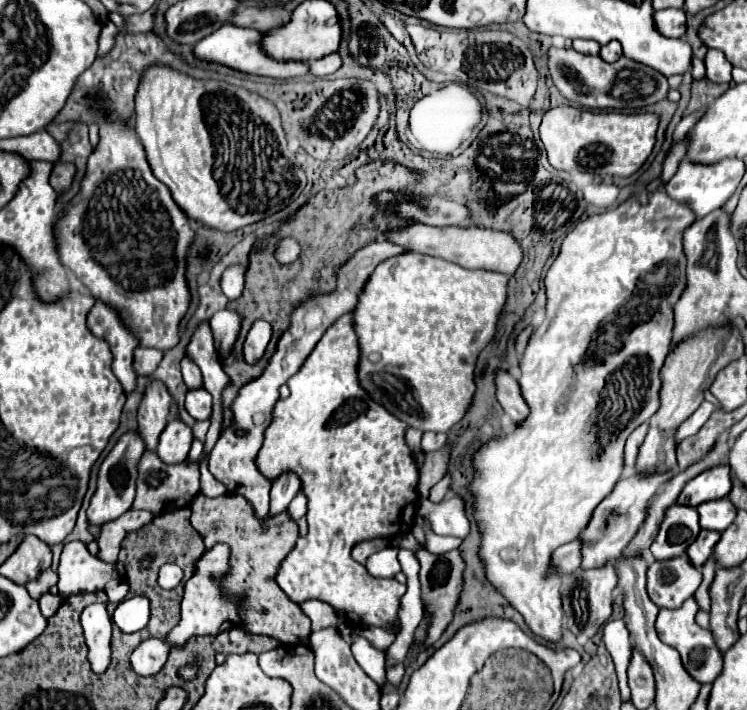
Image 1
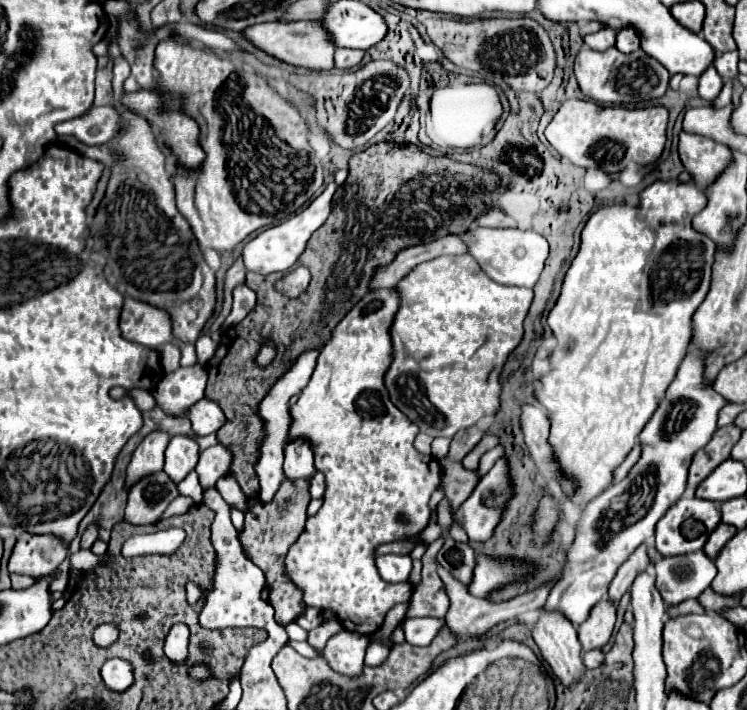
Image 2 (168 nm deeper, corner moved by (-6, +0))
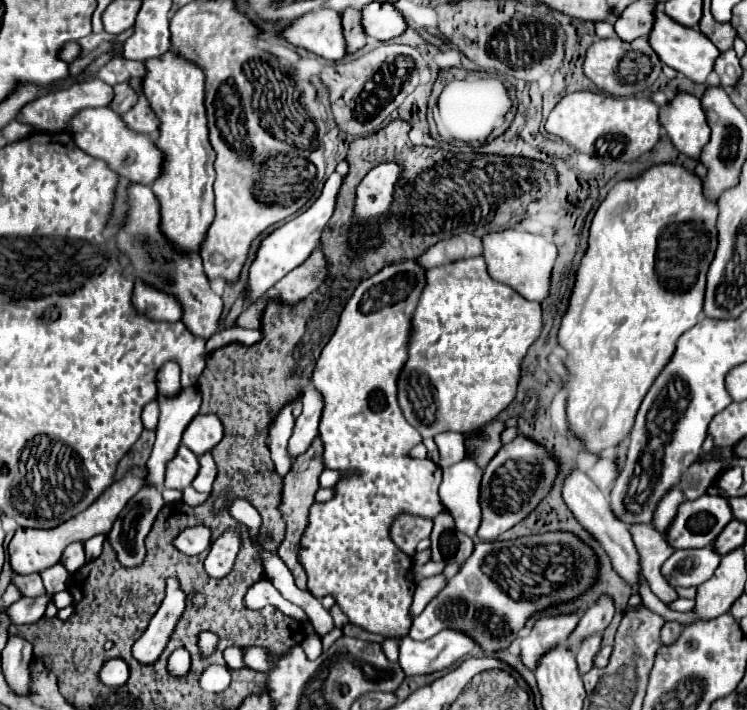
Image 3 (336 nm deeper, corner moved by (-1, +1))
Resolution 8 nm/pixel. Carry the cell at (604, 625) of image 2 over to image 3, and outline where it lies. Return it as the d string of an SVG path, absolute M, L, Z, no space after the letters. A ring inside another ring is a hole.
M595 634L591 638L587 638L581 646L579 646L579 652L575 656L577 660L577 666L579 666L579 674L587 674L591 668L593 668L593 658L595 654L599 652L601 648L601 634Z

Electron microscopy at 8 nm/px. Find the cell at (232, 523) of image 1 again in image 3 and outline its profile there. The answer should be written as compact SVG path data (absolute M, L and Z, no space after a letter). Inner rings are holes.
M317 436L313 440L313 444L309 446L307 452L303 452L301 456L297 456L293 460L293 466L289 470L289 474L285 476L283 480L283 502L281 502L281 512L283 512L283 518L287 522L287 536L283 540L283 544L279 546L279 558L287 564L287 568L291 570L293 578L295 578L295 584L299 588L307 588L307 576L305 576L305 570L301 566L301 562L297 560L297 552L299 552L299 542L301 542L301 536L309 524L309 508L311 504L315 502L315 492L319 490L319 474L323 472L325 464L321 460L321 452L323 452L323 444L321 444L321 438Z

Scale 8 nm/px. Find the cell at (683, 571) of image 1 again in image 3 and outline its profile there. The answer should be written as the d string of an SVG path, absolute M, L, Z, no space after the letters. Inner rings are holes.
M711 546L697 550L675 550L661 572L671 586L699 586L713 576L719 562L721 556Z

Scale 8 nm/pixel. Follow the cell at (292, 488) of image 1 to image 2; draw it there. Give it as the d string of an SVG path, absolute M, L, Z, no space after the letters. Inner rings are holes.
M304 439L288 443L284 449L284 457L286 457L284 459L286 479L290 479L290 481L298 481L300 477L310 479L316 473L312 449Z

